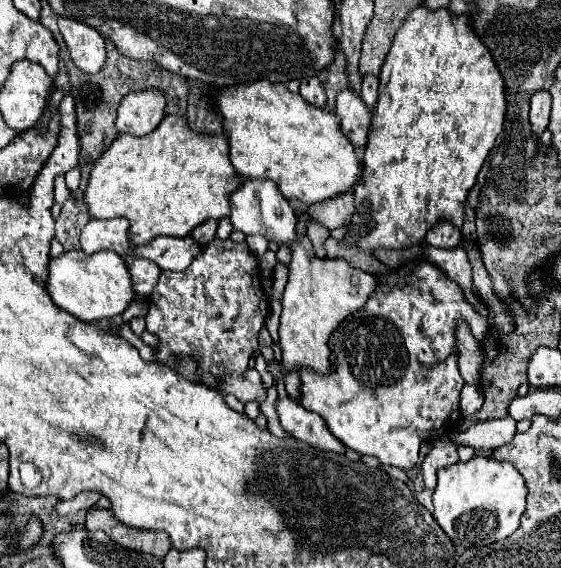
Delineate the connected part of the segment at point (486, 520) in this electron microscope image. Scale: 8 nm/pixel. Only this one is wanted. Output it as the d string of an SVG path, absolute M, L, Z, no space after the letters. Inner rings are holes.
M473 456L469 462L457 462L437 472L439 482L433 492L433 518L455 544L457 552L481 548L511 536L525 512L527 486L519 470L509 462Z

